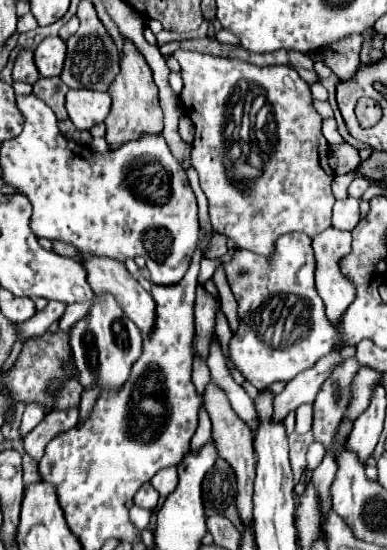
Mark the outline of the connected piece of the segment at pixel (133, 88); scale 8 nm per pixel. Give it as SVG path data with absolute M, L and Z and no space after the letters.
M125 39L123 45L123 55L119 61L119 73L109 85L109 95L111 95L111 111L105 119L107 125L107 143L111 149L119 147L121 143L127 143L131 139L137 139L141 133L161 133L163 129L163 113L159 107L157 99L157 87L153 83L151 69L147 67L147 61L143 55L139 55L137 47Z

